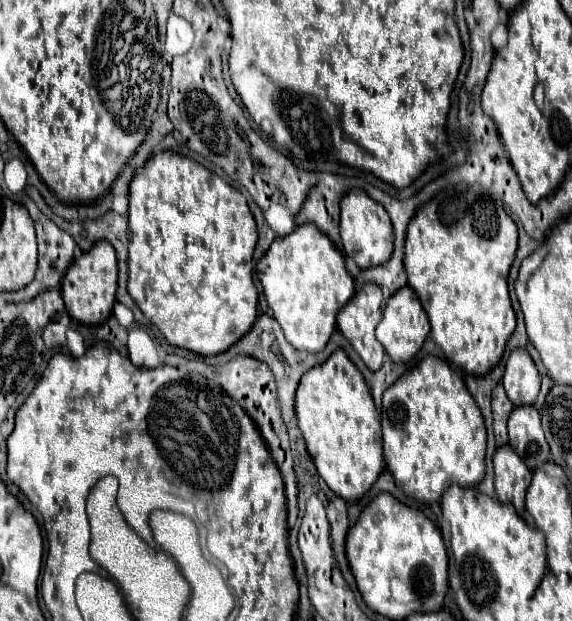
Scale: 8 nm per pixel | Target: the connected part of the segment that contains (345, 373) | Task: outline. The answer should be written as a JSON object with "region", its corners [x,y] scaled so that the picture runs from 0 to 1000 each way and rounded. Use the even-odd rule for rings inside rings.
{"region":[[[598,562],[580,568],[570,585],[545,591],[538,601],[531,601],[517,630],[517,671],[538,729],[556,755],[556,765],[601,807],[629,804],[654,781],[661,765],[671,758],[668,691],[664,691],[664,665],[657,662],[643,620],[633,601],[619,591],[619,585],[608,578],[608,572]]]}

